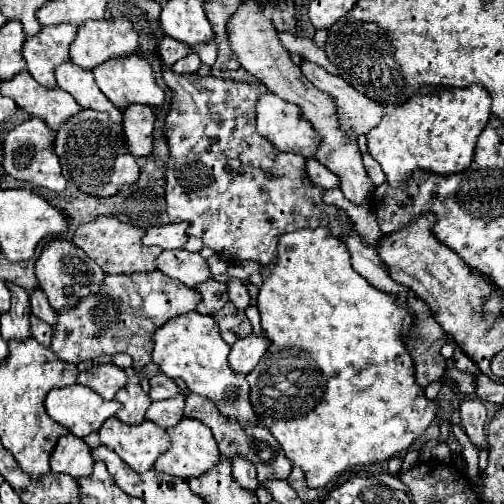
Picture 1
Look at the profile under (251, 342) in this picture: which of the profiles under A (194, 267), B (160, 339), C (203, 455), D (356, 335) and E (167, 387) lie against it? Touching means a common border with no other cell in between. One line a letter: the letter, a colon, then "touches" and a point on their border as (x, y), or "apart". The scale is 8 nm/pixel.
A: apart
B: touches (230, 365)
C: apart
D: touches (264, 353)
E: apart

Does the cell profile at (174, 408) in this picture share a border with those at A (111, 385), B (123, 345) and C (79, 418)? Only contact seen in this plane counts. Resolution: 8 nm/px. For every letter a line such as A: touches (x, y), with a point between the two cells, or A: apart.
A: apart
B: apart
C: apart

